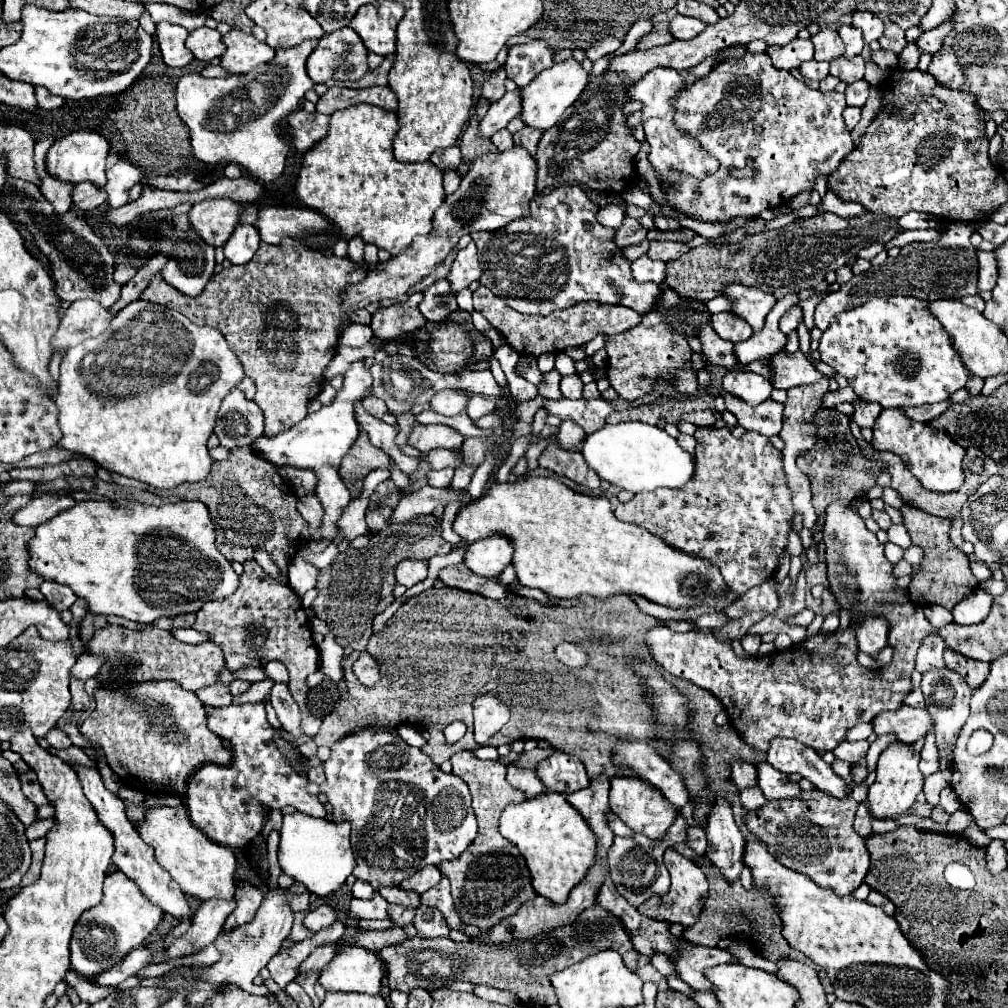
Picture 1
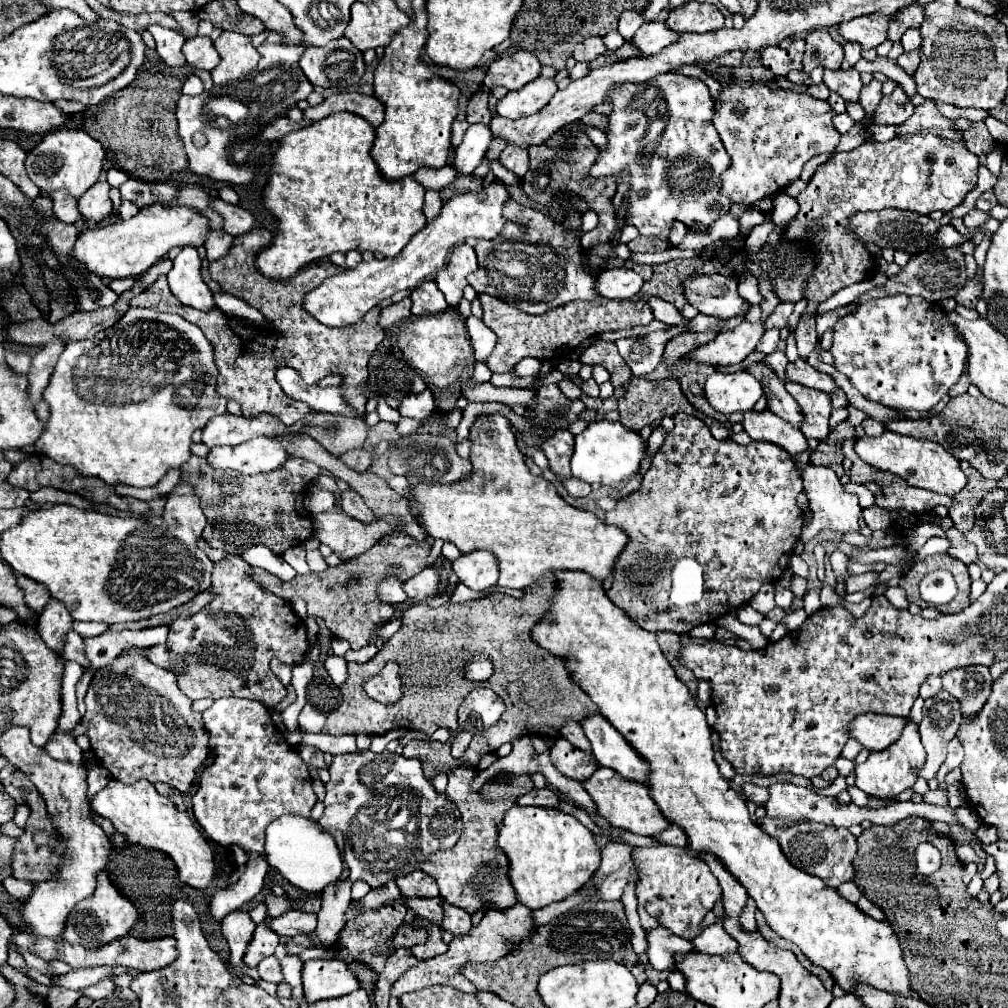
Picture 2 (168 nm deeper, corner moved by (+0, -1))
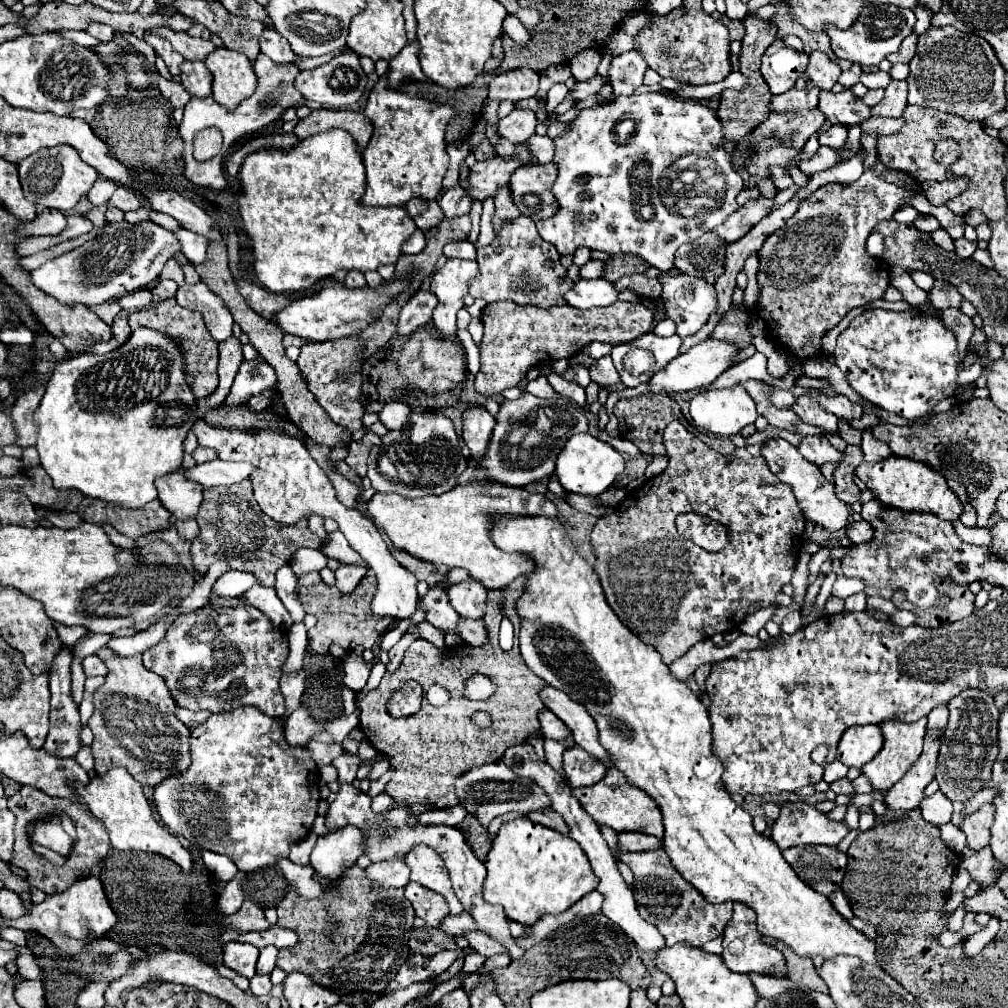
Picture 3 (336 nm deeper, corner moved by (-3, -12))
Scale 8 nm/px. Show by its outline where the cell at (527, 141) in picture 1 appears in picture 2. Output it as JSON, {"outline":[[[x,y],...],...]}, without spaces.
{"outline":[[[510,144],[502,154],[500,154],[500,162],[510,168],[512,172],[516,172],[518,178],[522,178],[528,168],[530,168],[530,158],[528,158],[528,146],[518,146],[518,144]]]}

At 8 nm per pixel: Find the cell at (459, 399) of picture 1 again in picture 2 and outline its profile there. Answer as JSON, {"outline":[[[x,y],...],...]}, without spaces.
{"outline":[[[424,390],[420,394],[412,394],[412,396],[406,396],[402,402],[400,402],[400,414],[402,416],[408,416],[408,418],[418,418],[418,420],[424,420],[424,418],[430,418],[434,412],[436,412],[436,400],[434,400],[434,394],[430,390]]]}

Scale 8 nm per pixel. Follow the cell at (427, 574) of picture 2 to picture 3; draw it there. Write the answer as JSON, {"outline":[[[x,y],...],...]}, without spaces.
{"outline":[[[431,587],[423,599],[423,605],[427,609],[427,621],[431,625],[441,629],[443,633],[459,635],[459,629],[457,629],[459,615],[457,611],[453,611],[453,607],[449,607],[449,599],[445,591],[441,591],[439,587]]]}

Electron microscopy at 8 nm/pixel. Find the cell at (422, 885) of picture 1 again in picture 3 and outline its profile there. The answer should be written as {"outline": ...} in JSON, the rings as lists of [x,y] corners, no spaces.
{"outline":[[[417,883],[405,885],[405,897],[413,905],[415,915],[425,919],[425,923],[431,927],[441,927],[443,919],[449,915],[449,907],[445,899],[435,891],[429,891]]]}

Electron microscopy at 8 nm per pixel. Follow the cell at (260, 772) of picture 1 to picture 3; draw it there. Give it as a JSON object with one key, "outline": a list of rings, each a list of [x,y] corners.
{"outline":[[[243,705],[209,715],[205,723],[191,727],[191,765],[181,775],[153,785],[153,807],[159,821],[189,843],[227,855],[235,865],[241,865],[243,871],[269,867],[287,857],[289,847],[311,831],[311,823],[317,817],[319,785],[317,765],[309,745],[289,745],[285,739],[285,721],[283,717],[267,717],[257,707]]]}

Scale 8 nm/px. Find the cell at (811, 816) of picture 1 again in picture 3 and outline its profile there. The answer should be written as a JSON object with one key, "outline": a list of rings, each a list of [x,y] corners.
{"outline":[[[791,847],[783,851],[793,871],[821,895],[831,895],[841,887],[847,855],[837,847]]]}

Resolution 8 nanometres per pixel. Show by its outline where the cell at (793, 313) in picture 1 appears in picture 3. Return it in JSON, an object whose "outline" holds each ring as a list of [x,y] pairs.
{"outline":[[[755,353],[747,361],[725,369],[711,385],[707,385],[707,389],[723,389],[723,387],[731,387],[739,381],[749,381],[749,379],[763,381],[767,375],[769,375],[767,373],[767,359],[761,353]]]}

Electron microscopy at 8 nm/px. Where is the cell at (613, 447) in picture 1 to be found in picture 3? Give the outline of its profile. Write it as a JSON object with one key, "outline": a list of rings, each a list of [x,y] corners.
{"outline":[[[577,433],[565,443],[561,453],[557,455],[553,475],[563,485],[565,491],[595,497],[595,495],[601,495],[603,491],[607,491],[619,479],[619,475],[623,473],[623,467],[625,467],[625,461],[623,461],[621,453],[617,453],[609,443],[597,439],[589,433]]]}

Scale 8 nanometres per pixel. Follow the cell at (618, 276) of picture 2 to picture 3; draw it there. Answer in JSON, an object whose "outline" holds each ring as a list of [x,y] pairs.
{"outline":[[[591,279],[591,281],[577,281],[573,289],[563,295],[565,303],[575,309],[591,309],[591,307],[607,307],[617,301],[617,291],[613,283],[605,279]]]}

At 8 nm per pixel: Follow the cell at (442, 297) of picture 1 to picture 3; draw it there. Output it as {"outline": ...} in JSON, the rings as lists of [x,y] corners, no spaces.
{"outline":[[[419,289],[419,291],[401,307],[395,335],[407,337],[407,335],[411,335],[415,329],[419,329],[419,327],[425,325],[427,321],[431,321],[431,315],[433,315],[433,307],[435,307],[435,305],[437,305],[437,297],[435,297],[431,291]]]}

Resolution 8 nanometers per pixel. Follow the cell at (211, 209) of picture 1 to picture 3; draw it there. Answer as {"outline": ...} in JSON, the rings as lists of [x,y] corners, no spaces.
{"outline":[[[123,221],[121,227],[119,223],[109,223],[95,239],[43,263],[29,275],[37,289],[55,297],[59,303],[71,307],[93,307],[107,301],[117,301],[127,293],[151,285],[159,277],[165,261],[179,253],[179,249],[181,245],[177,243],[177,237],[169,229],[163,229],[151,221],[141,221],[137,225],[127,225]]]}

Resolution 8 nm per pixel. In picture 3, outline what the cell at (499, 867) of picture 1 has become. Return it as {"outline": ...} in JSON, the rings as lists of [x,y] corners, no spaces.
{"outline":[[[415,845],[407,853],[405,863],[411,869],[411,881],[415,881],[431,891],[441,893],[447,899],[453,915],[463,911],[459,899],[453,895],[453,887],[451,887],[449,873],[445,871],[445,863],[441,863],[441,857],[433,849],[429,849],[427,845]]]}

